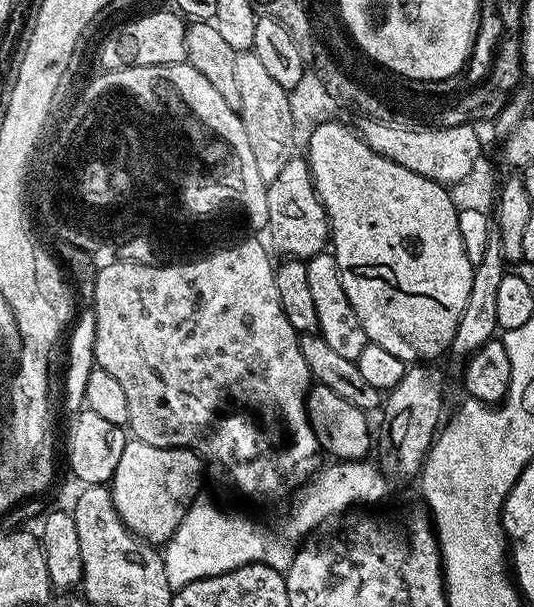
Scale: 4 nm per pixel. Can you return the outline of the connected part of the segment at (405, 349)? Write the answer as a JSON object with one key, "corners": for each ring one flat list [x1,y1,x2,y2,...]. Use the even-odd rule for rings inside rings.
{"corners":[[321,122,313,132,313,136,309,140,306,147,306,159,308,168,312,171,312,181,316,184,316,195,320,197,324,212,328,216,328,226,330,229,330,248,334,253,338,262,338,270,342,278,342,287,346,290,346,298,350,298,350,306,354,306,354,314,358,314,358,322,362,322,362,330,366,330,368,342,383,346,390,354,395,354,396,357,402,358,405,362,436,362,443,352,447,353,451,349,454,342,454,330,458,330,458,322,462,319,462,310,466,310,466,301,470,299,470,282,472,281,473,265,470,258,466,258,466,246,462,246,462,234,458,234,458,204,452,201,452,196,447,187,443,184,435,184,430,178,422,178,422,174,414,174,414,170,406,170,406,166,398,166,398,162,390,162,390,158,382,158,382,154,378,154,374,150,370,150,370,146,363,140,360,133,355,127,347,128,344,124,334,124,335,122]]}

